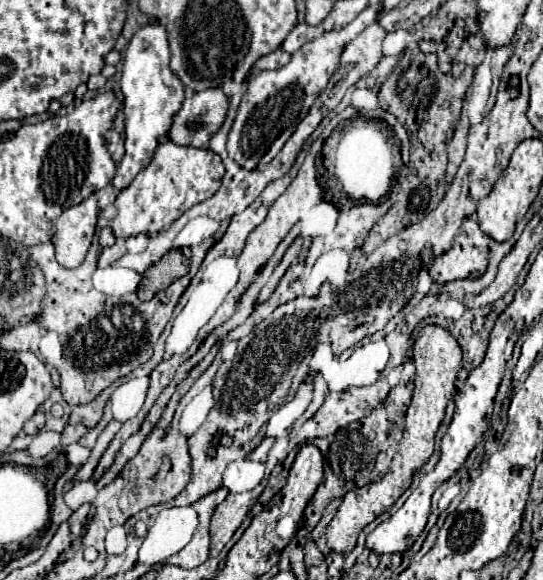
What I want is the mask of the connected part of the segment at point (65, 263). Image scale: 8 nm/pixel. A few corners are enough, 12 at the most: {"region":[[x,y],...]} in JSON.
{"region":[[91,194],[57,218],[57,262],[83,262],[97,224]]}

